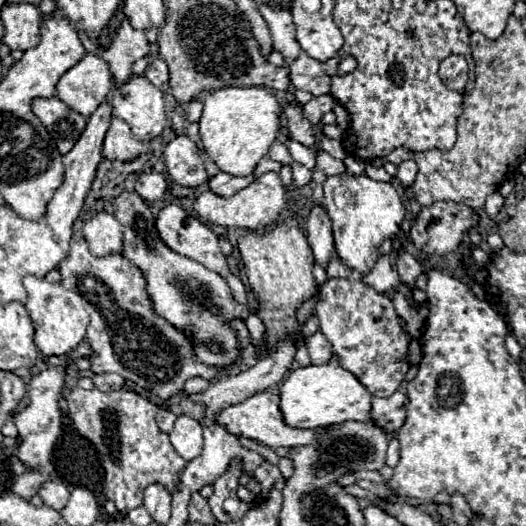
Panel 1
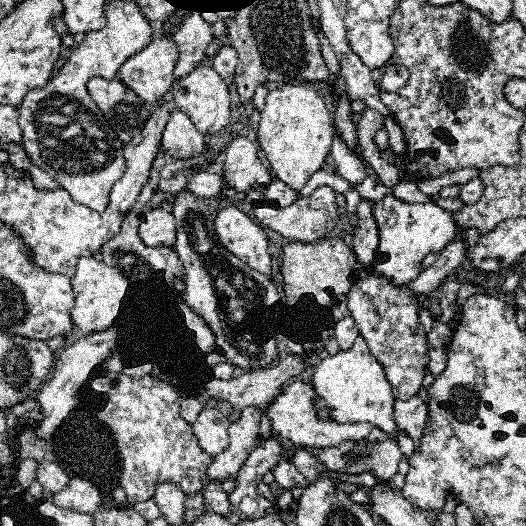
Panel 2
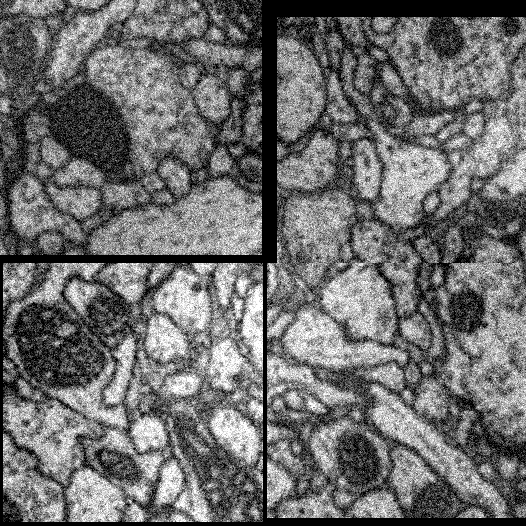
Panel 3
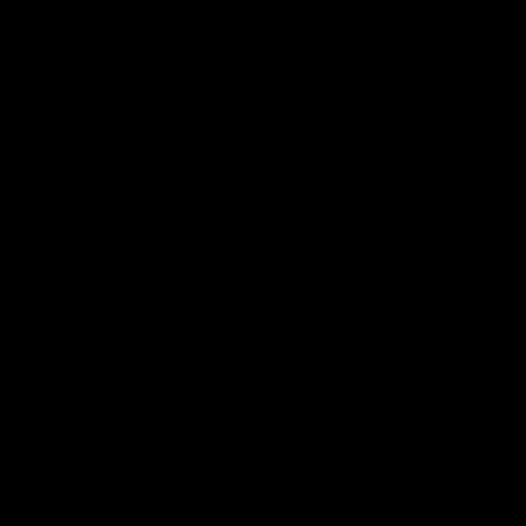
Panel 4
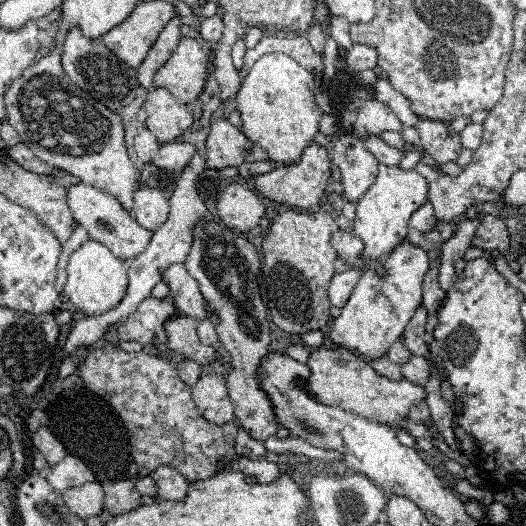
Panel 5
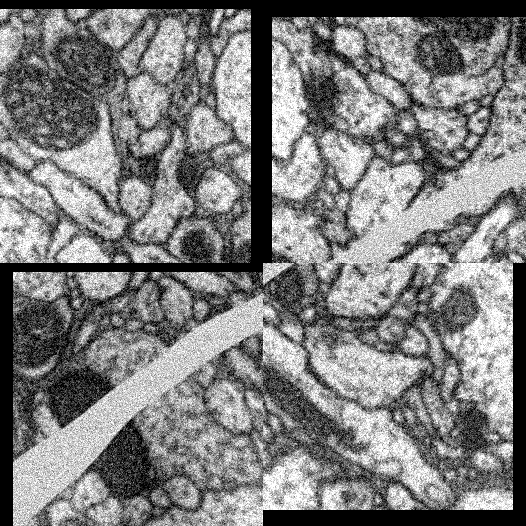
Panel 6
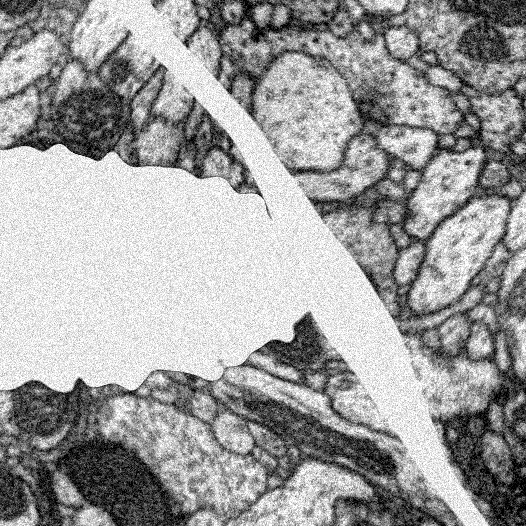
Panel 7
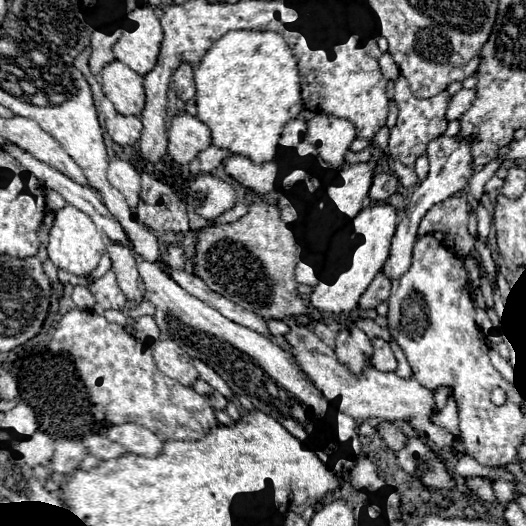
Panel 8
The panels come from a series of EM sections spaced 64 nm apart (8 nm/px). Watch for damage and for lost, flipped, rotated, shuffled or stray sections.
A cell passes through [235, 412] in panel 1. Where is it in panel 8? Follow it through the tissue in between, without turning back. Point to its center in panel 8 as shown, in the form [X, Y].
[388, 396]

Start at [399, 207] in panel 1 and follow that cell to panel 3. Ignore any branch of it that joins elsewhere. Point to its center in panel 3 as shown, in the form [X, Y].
[410, 173]

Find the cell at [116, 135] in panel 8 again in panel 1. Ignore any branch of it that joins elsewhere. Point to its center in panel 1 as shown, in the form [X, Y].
[151, 187]

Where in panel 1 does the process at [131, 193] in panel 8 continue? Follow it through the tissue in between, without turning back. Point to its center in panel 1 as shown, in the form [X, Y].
[105, 234]

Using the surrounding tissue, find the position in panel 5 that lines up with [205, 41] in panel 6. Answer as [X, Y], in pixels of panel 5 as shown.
[227, 64]

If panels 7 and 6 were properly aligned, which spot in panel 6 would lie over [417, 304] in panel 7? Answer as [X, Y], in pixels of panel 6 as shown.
[344, 302]

